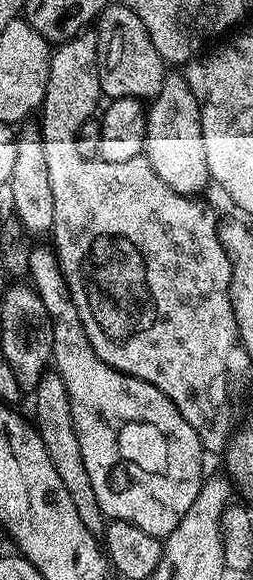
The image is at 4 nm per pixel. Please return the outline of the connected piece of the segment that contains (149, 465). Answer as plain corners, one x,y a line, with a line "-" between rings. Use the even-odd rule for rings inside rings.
36,245
31,248
28,275
30,276
31,286
35,287
42,297
42,305
46,305
48,317
52,320
51,362
54,364
55,371
62,377
62,381
66,381
66,393
70,393
70,413
74,417
74,429
78,437
78,445
82,449
82,461
86,465
86,473
90,473
90,485
94,485
94,497
98,497
98,505
101,511
104,512
109,520
121,519
122,521
130,521
134,525
138,525
138,529
142,529
146,533
157,537
167,537
176,528
178,521
182,521
182,517
186,517
186,509
190,509
190,505
194,505
194,497
198,497
198,489
206,475
206,470
204,471
206,452
202,444
200,444
198,433
192,428
190,421
186,421
186,417
182,417
182,413
178,413
178,409
172,404
170,397
166,397
154,385
150,385
138,377
130,377
126,373
106,365
106,361
102,361
98,357
98,353
94,353
94,349
86,337
86,329
78,317
78,309
72,300
68,281
64,278
60,263
56,259
56,252
51,246
37,247

